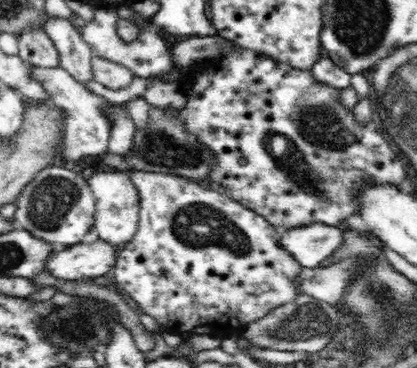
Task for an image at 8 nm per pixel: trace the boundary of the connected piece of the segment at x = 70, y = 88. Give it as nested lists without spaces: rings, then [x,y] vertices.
[[[30,64],[32,78],[42,82],[44,90],[50,94],[52,105],[59,107],[64,115],[64,147],[63,156],[66,161],[82,161],[83,158],[100,156],[109,147],[112,121],[104,107],[108,105],[106,98],[93,93],[78,83],[65,69],[58,67],[34,67]]]

